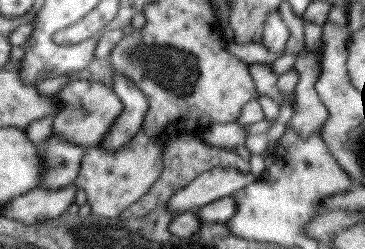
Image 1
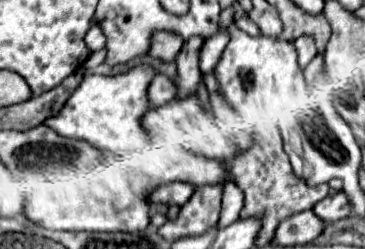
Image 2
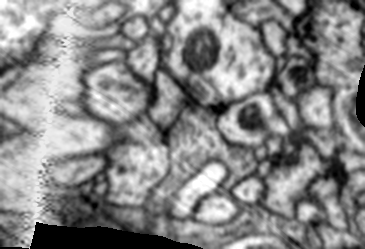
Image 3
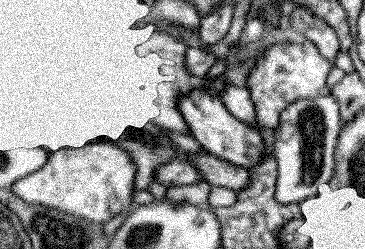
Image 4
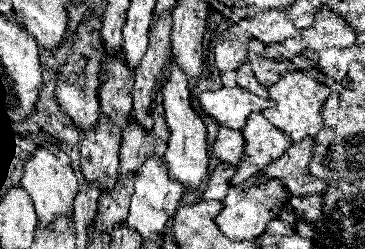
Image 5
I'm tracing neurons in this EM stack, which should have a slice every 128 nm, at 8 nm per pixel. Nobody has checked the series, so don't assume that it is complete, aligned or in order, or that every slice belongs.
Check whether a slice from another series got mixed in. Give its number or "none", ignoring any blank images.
5

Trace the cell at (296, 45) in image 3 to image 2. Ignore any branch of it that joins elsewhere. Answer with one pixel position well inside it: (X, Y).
(316, 67)

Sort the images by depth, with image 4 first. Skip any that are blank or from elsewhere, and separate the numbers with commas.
4, 2, 3, 1

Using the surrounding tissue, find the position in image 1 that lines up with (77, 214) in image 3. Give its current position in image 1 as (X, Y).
(68, 240)

